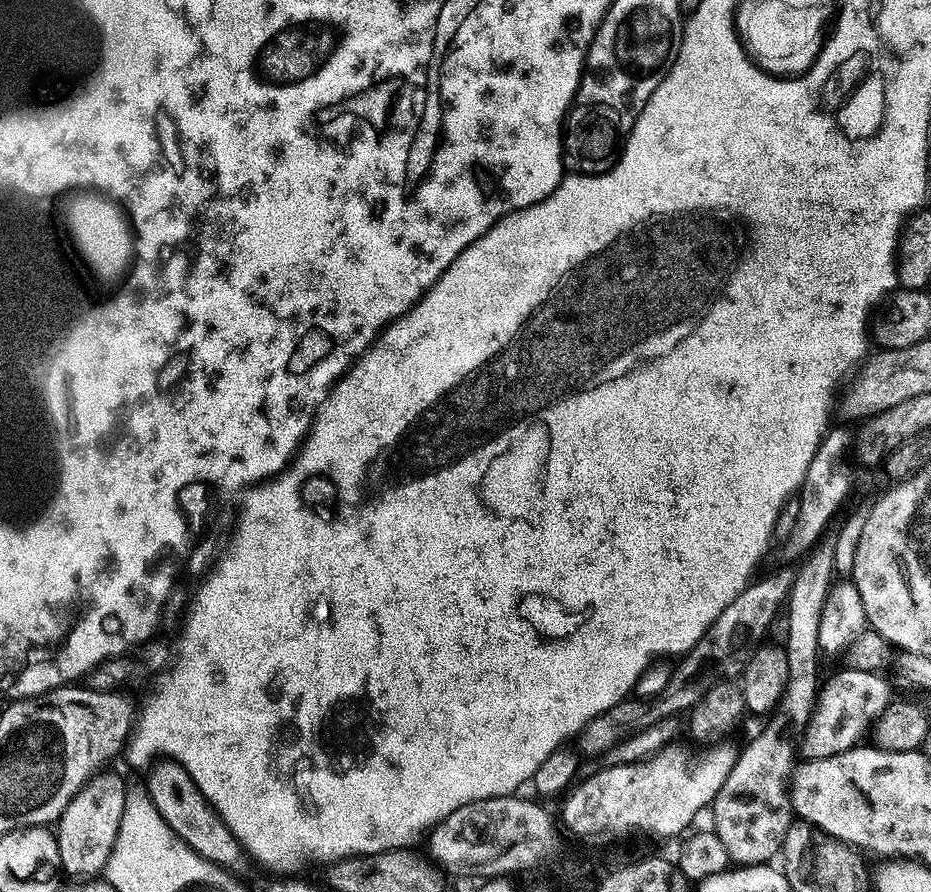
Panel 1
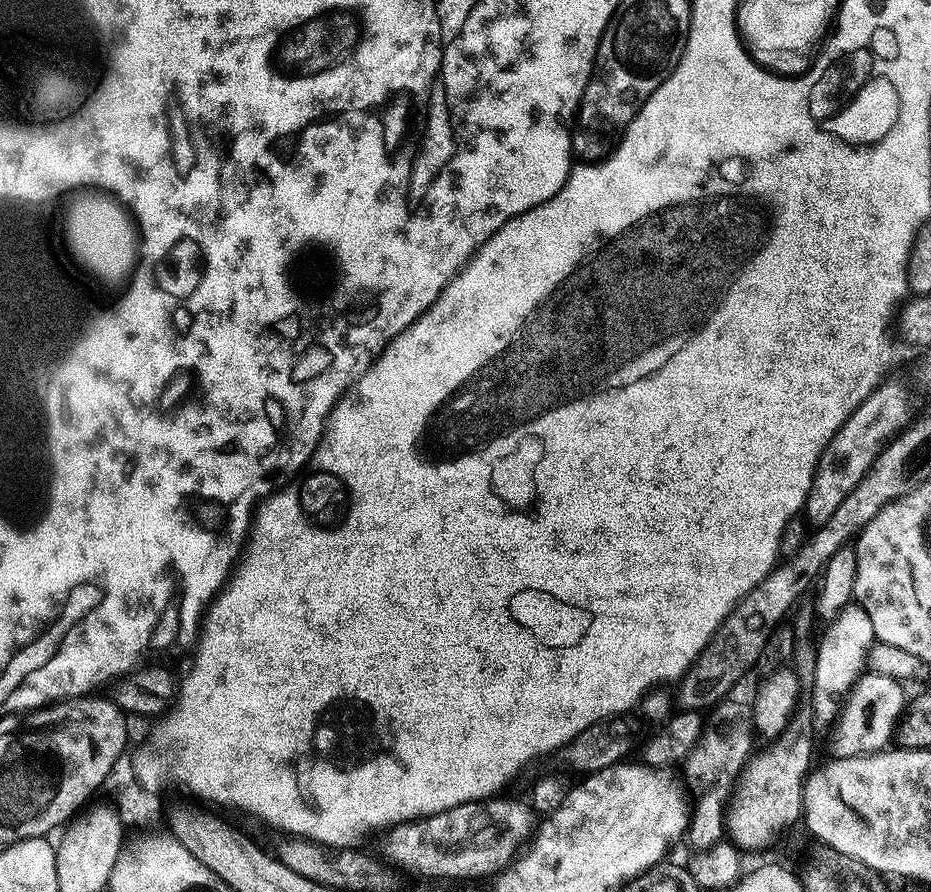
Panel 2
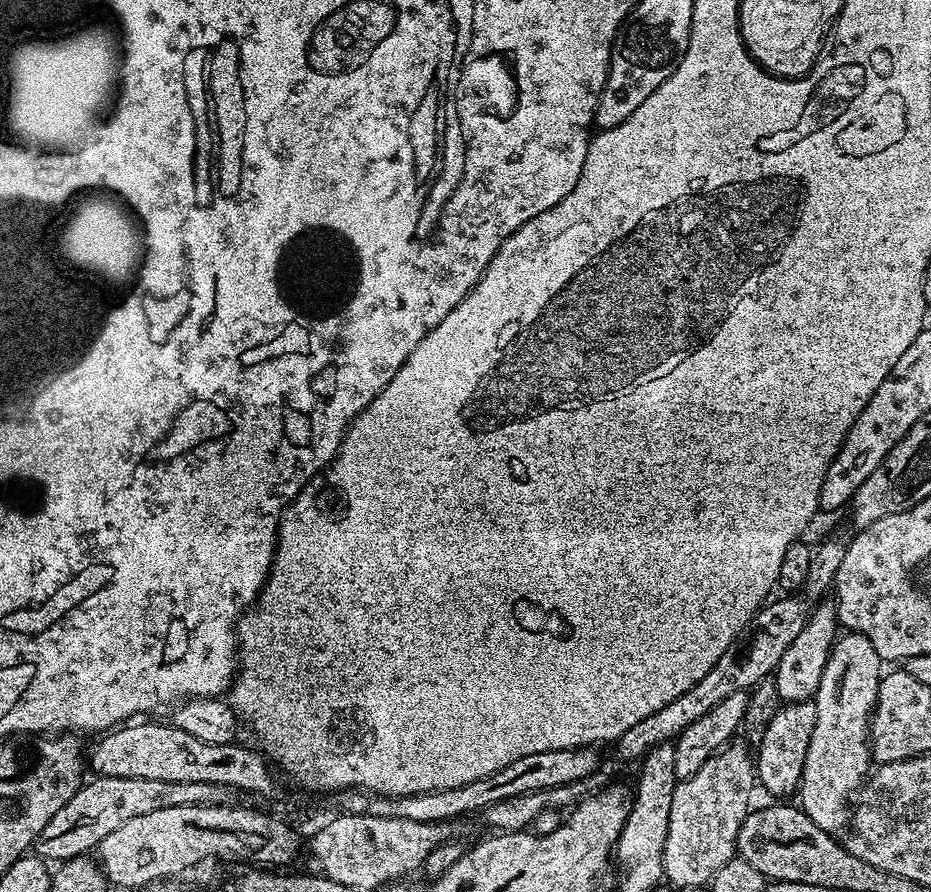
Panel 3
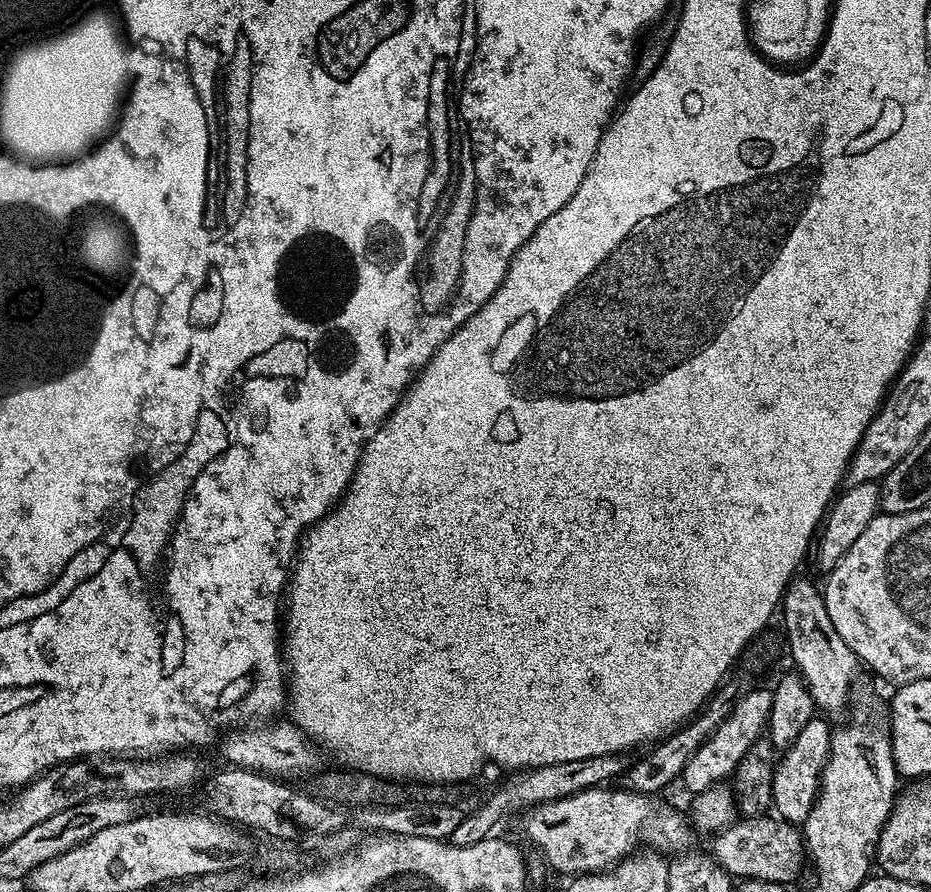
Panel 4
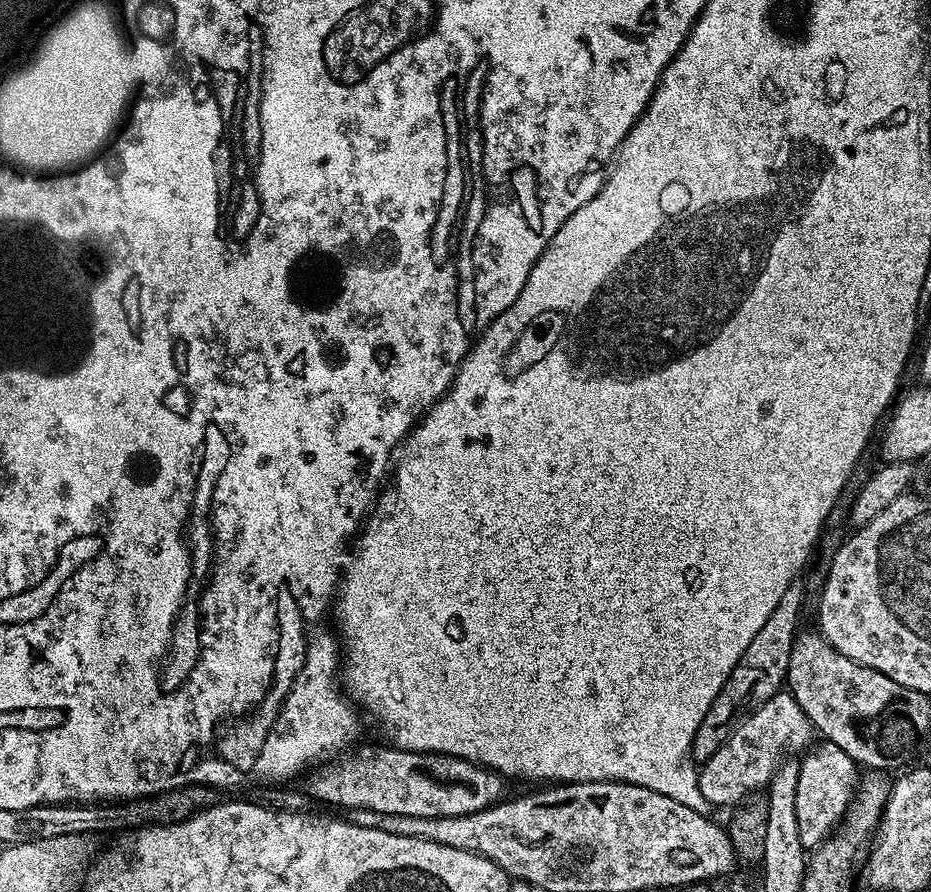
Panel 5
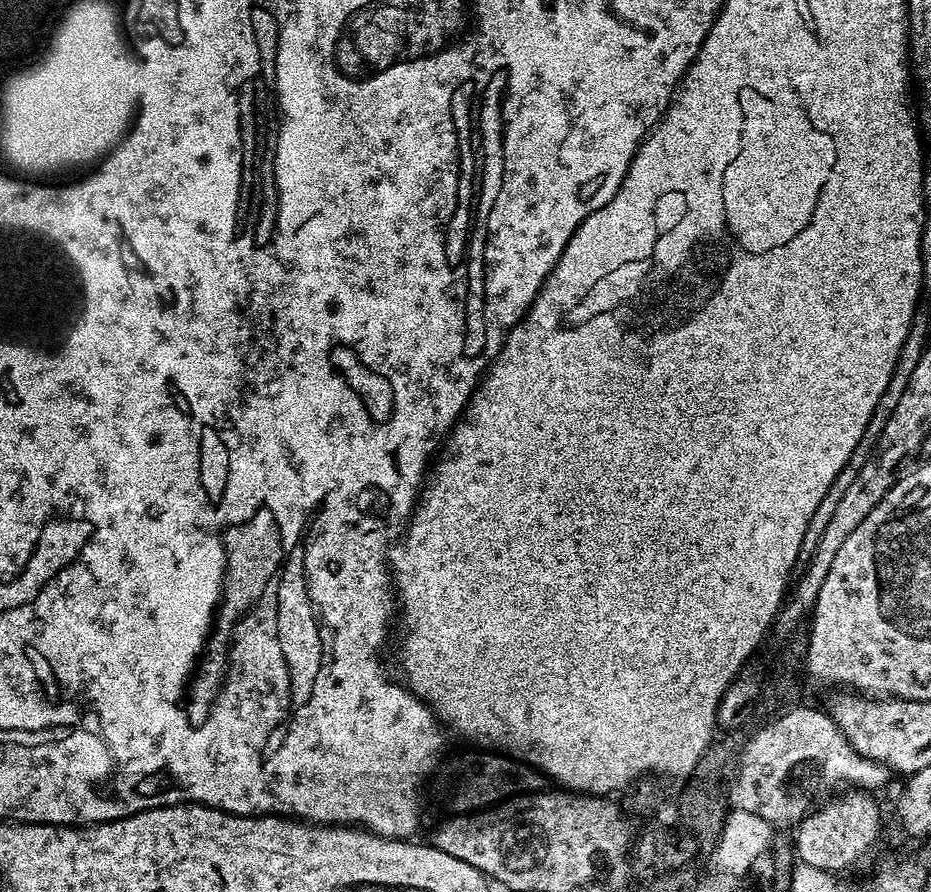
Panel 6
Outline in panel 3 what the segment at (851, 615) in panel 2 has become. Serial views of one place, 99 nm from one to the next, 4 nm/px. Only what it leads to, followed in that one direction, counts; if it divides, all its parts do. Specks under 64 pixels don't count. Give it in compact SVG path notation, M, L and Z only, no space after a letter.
M845 633L834 643L830 658L823 668L819 688L812 699L815 706L815 722L806 759L803 762L802 778L798 789L799 807L819 829L833 834L849 823L850 803L868 778L872 759L870 753L870 727L872 710L876 706L880 677L884 674L884 662L874 650L869 639L860 633Z

